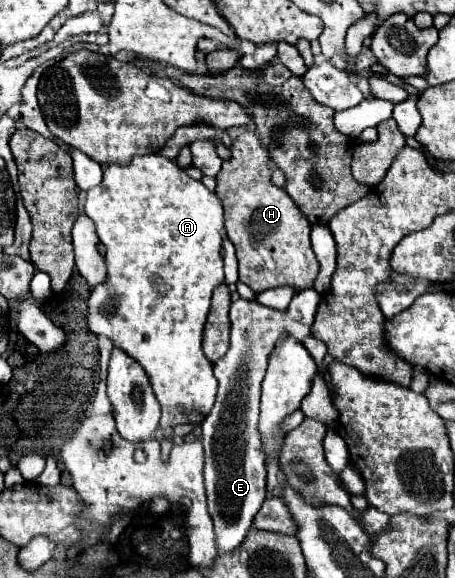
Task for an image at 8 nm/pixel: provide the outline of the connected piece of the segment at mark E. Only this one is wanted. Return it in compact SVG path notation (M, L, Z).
M305 289L295 293L287 311L275 311L259 305L257 301L245 301L245 299L237 299L231 305L231 311L229 311L231 345L229 345L229 351L213 365L215 377L219 381L217 401L211 413L201 423L201 429L203 429L201 443L205 447L207 507L215 525L215 543L217 543L219 555L229 555L243 543L243 539L247 537L253 525L255 513L261 509L265 501L265 457L261 451L261 437L257 435L257 419L259 419L259 391L261 391L261 381L265 377L265 369L267 369L267 357L283 335L293 335L297 341L303 341L309 335L319 299L321 297L315 289Z

